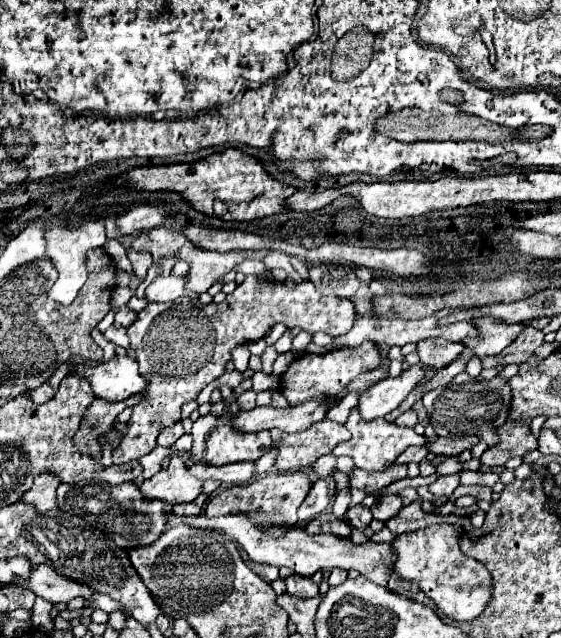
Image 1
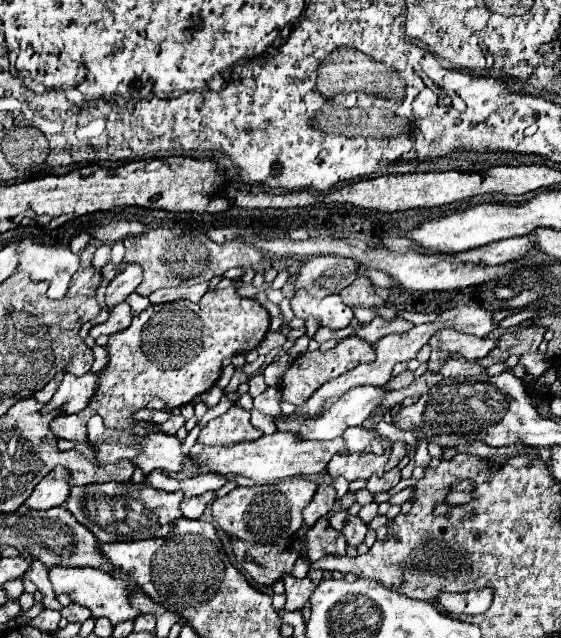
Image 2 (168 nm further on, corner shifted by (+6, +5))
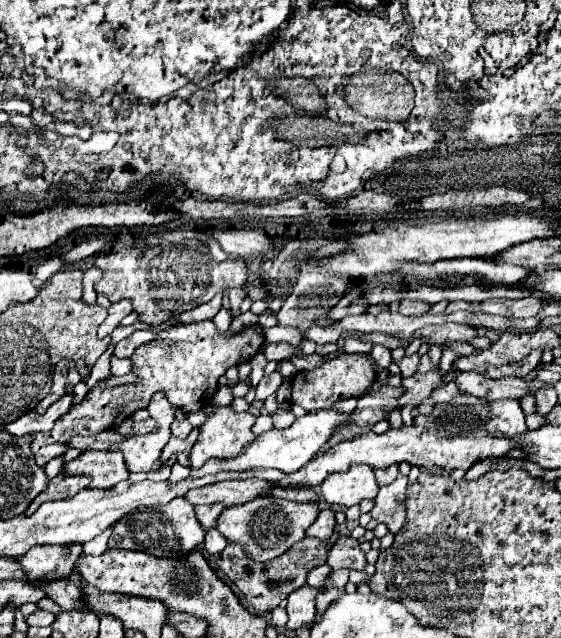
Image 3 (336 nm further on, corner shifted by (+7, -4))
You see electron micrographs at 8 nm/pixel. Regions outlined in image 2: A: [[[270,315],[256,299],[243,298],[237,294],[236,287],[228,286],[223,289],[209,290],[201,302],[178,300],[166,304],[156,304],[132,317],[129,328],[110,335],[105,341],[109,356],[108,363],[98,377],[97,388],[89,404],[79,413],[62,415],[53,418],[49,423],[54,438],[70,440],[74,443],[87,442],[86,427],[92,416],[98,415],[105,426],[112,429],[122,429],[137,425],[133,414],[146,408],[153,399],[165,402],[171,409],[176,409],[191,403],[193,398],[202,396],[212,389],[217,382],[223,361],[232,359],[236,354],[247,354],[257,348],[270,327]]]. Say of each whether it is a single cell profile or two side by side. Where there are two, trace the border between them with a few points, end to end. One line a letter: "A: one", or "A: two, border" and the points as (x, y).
A: one

